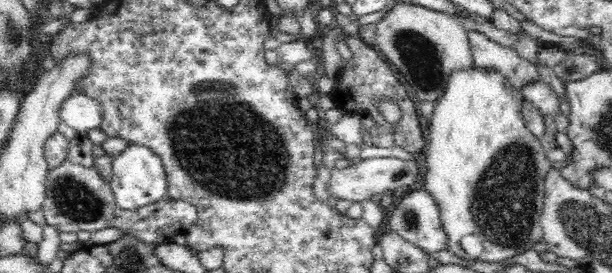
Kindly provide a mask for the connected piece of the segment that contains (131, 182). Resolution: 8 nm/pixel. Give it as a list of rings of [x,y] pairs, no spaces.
[[[128,144],[124,152],[114,155],[111,188],[117,206],[124,210],[136,210],[167,198],[167,172],[155,152],[147,146]]]

